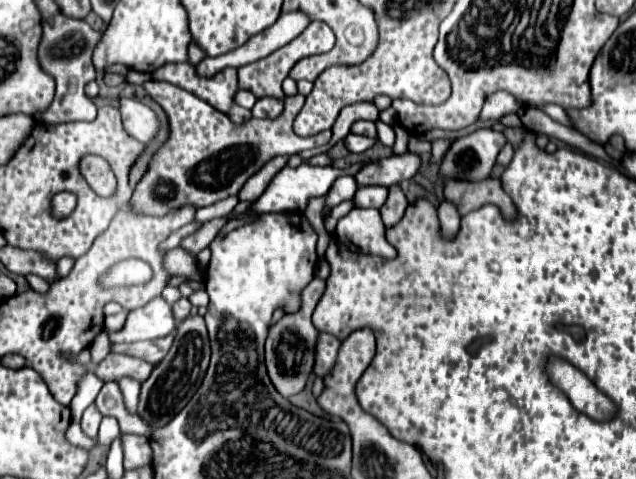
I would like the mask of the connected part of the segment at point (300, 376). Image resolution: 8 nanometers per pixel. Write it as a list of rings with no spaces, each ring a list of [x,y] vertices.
[[[312,279],[306,285],[306,289],[302,291],[300,311],[294,313],[294,315],[284,315],[268,333],[268,339],[266,339],[266,367],[268,367],[268,373],[270,373],[270,379],[272,379],[274,387],[286,399],[304,389],[304,385],[308,381],[308,375],[312,371],[314,345],[316,345],[316,337],[318,337],[318,329],[312,325],[312,313],[314,313],[318,301],[320,301],[324,289],[326,289],[324,279]]]

